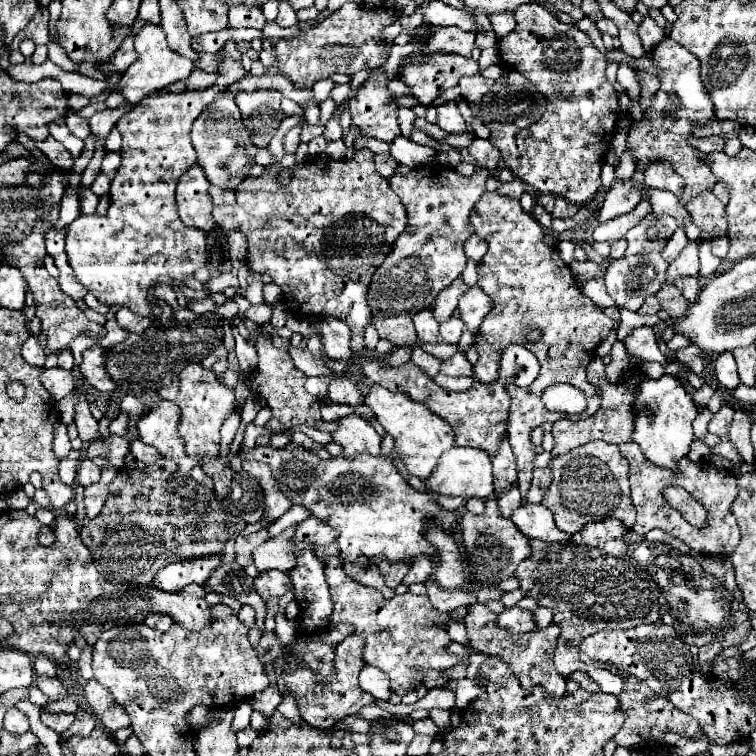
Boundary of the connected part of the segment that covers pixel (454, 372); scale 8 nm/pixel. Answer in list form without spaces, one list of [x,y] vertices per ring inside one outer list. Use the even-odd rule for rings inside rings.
[[[456,353],[454,357],[442,361],[440,373],[450,375],[450,377],[460,377],[460,375],[472,375],[472,365],[468,363],[464,353]]]

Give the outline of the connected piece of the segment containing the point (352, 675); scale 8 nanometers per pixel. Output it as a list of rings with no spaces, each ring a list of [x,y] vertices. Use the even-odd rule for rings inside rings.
[[[350,635],[342,643],[338,643],[336,659],[334,659],[334,667],[338,669],[338,675],[328,679],[326,683],[318,683],[318,679],[312,675],[312,671],[304,665],[296,673],[284,675],[284,683],[290,691],[290,695],[294,697],[294,701],[298,703],[300,717],[306,723],[310,723],[316,729],[330,729],[340,719],[344,719],[348,715],[356,715],[362,707],[374,703],[374,697],[364,693],[358,685],[358,673],[366,665],[362,659],[362,649],[364,649],[364,639],[358,635]]]

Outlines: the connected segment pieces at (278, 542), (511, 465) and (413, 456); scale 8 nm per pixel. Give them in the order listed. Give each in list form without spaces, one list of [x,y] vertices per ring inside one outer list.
[[[294,527],[286,529],[282,535],[278,535],[274,539],[268,539],[264,545],[260,545],[254,551],[254,565],[260,573],[268,571],[268,569],[288,571],[296,565],[296,561],[294,561],[296,547],[290,543],[292,535],[294,535]]]
[[[508,435],[502,437],[500,449],[492,457],[492,473],[494,473],[496,489],[508,489],[512,483],[516,483],[516,459],[514,459]]]
[[[374,385],[370,393],[364,397],[364,403],[376,413],[380,425],[386,429],[388,435],[394,439],[394,451],[400,455],[402,463],[406,465],[408,473],[420,479],[428,479],[438,465],[438,459],[444,451],[448,451],[454,445],[454,431],[450,423],[446,423],[442,417],[434,415],[428,407],[422,407],[414,399],[392,393],[380,385]]]

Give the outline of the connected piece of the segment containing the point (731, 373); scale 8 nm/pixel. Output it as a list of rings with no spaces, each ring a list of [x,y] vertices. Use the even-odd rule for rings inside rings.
[[[730,351],[722,353],[718,359],[716,359],[716,377],[720,381],[722,387],[726,389],[736,389],[740,385],[740,379],[738,379],[738,371],[736,371],[736,361],[732,357]]]

